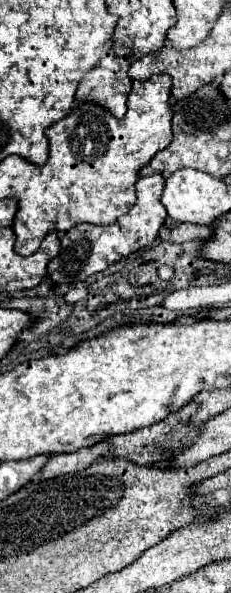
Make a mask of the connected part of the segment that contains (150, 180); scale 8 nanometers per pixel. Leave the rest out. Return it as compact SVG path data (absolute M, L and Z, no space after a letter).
M161 174L139 178L135 184L135 190L137 190L135 206L127 214L117 218L115 224L111 224L111 226L81 224L81 226L73 226L71 232L63 232L61 234L61 252L59 252L59 256L55 256L49 262L47 276L57 284L81 282L81 280L89 278L91 274L103 272L109 264L119 262L121 258L137 252L139 248L149 246L157 238L157 232L167 218L167 210L161 204L163 186L165 186L165 178Z

